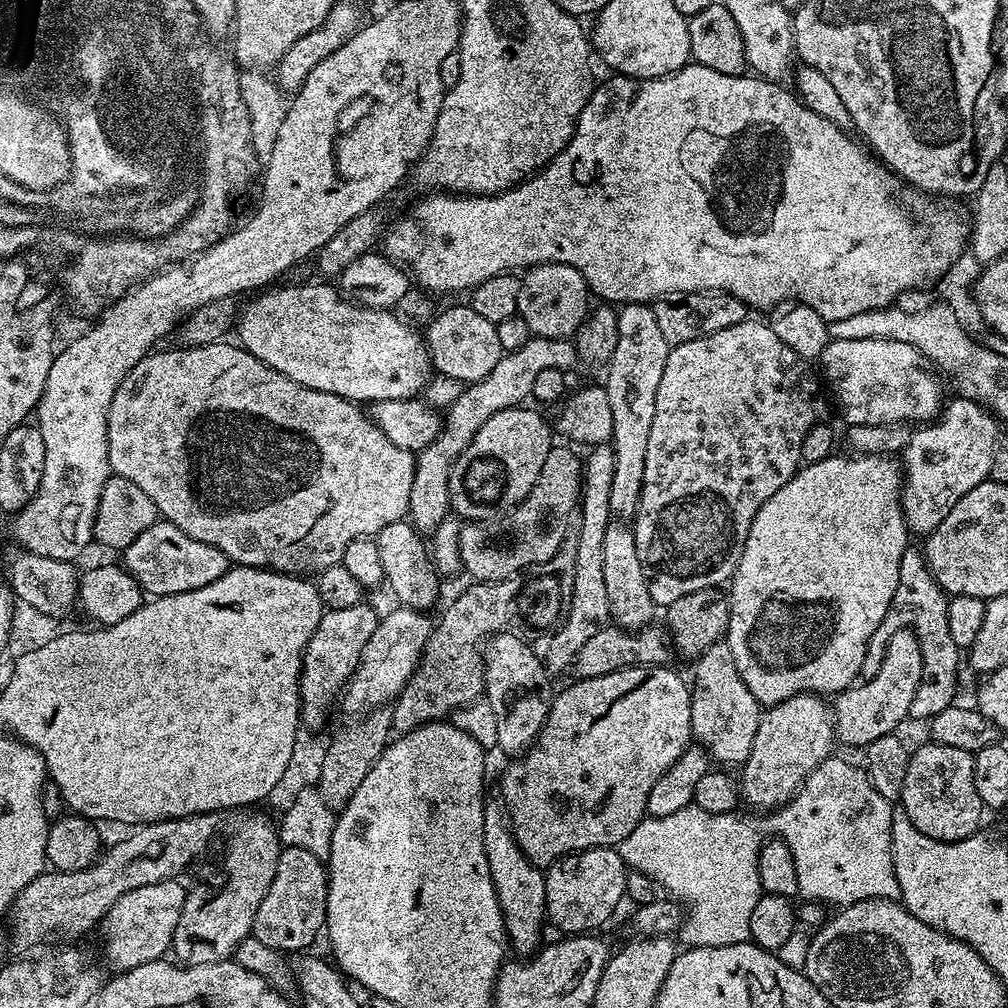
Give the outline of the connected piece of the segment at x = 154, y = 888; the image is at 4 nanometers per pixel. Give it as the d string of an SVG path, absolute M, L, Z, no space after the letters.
M173 878L150 886L138 886L138 890L122 894L122 898L110 906L98 925L98 932L104 935L104 956L116 970L154 962L171 949L174 926L178 926L178 914L182 914L186 895L186 888L180 882Z

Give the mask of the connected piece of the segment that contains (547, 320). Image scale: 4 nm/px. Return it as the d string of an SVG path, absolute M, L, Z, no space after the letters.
M538 264L519 277L518 314L530 326L533 337L566 340L575 337L590 311L588 283L569 264Z

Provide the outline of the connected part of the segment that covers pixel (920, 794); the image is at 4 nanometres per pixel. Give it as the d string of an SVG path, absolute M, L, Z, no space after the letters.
M927 742L920 749L913 751L906 766L906 782L902 786L899 807L926 834L935 840L964 840L967 836L977 835L980 819L986 815L984 803L978 798L978 790L974 790L973 753L957 750L955 746L942 746L935 742Z

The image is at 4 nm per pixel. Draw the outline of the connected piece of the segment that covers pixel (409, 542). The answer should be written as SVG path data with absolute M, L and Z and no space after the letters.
M402 519L386 526L374 539L382 554L382 570L386 588L389 588L400 599L397 601L403 607L413 608L419 612L432 610L436 599L440 596L442 576L433 563L425 537L417 532L407 519Z

